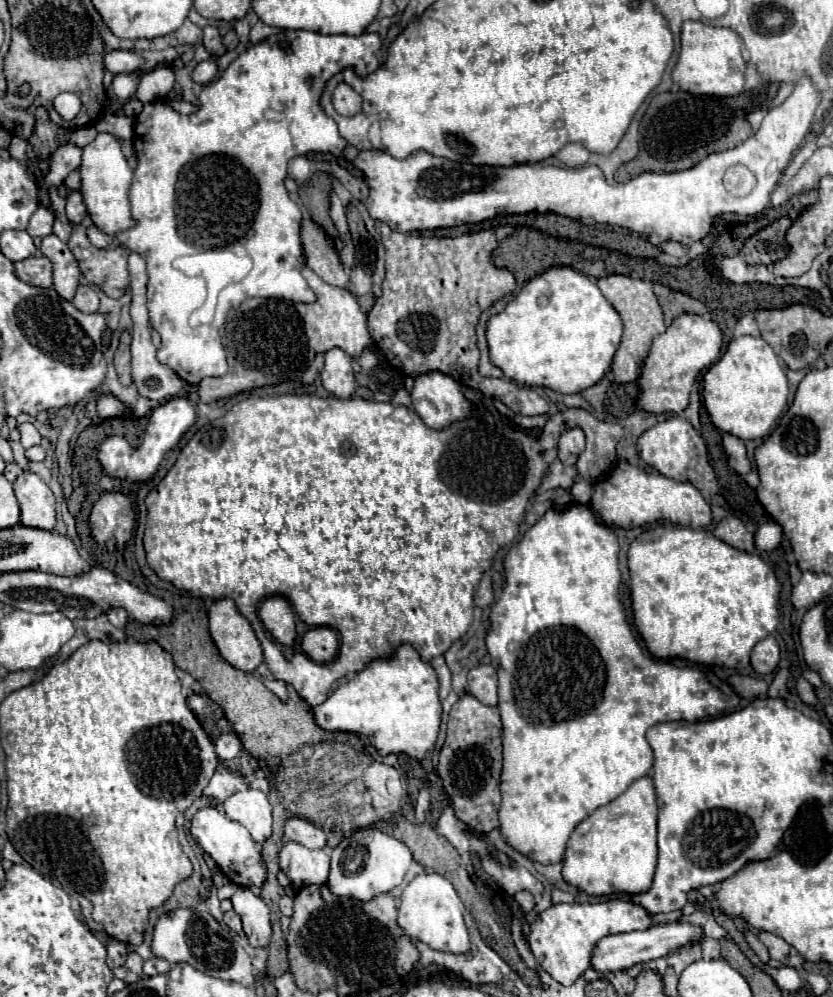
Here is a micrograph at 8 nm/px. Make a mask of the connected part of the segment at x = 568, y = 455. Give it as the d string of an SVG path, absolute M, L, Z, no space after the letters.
M573 428L573 430L567 430L561 434L559 460L563 464L575 464L583 450L585 450L585 434L581 428Z

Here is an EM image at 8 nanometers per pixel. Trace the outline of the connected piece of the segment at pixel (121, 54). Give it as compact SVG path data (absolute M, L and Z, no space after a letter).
M111 50L103 58L105 70L109 70L113 74L137 72L143 66L143 62L145 62L143 56L139 56L137 52L127 52L127 50Z

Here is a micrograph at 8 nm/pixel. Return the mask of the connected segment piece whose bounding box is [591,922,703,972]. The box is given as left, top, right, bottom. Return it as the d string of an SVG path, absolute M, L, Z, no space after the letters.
M677 922L677 924L663 924L663 926L651 926L647 930L635 930L627 934L615 934L615 936L605 936L595 944L595 952L591 956L591 968L597 972L619 972L619 970L629 970L635 964L649 962L661 956L667 956L679 946L691 944L699 940L703 928L687 924L687 922Z

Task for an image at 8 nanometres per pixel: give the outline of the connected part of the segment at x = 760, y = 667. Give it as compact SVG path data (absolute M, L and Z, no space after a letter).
M773 636L757 642L751 650L751 666L757 674L771 674L779 664L779 646Z

